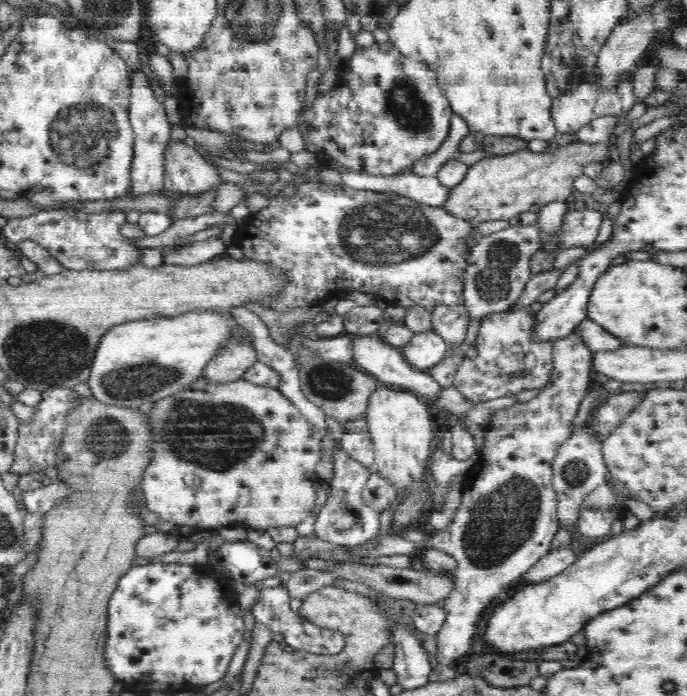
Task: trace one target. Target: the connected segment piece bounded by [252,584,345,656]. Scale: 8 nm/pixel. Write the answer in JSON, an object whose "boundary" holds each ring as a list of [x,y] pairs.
{"boundary":[[[284,584],[259,590],[259,597],[253,606],[254,618],[260,624],[267,626],[273,633],[283,634],[285,646],[294,650],[304,650],[316,655],[335,655],[342,652],[345,645],[345,636],[337,630],[320,628],[292,611],[290,607],[291,596]]]}

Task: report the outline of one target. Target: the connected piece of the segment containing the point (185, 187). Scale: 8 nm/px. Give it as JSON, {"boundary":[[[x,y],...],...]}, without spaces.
{"boundary":[[[173,136],[164,158],[165,192],[179,196],[200,196],[220,182],[221,171],[211,165],[208,157]]]}

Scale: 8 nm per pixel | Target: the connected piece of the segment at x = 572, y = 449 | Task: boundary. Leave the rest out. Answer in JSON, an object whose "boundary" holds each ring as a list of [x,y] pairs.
{"boundary":[[[601,387],[598,388],[601,392],[601,400],[598,402],[598,407],[592,410],[588,420],[585,422],[585,426],[578,432],[574,432],[558,450],[556,458],[552,460],[552,486],[557,494],[557,515],[559,518],[559,525],[566,530],[572,529],[572,534],[576,534],[578,530],[579,522],[578,516],[580,512],[580,506],[584,502],[584,498],[596,490],[598,486],[606,483],[606,476],[609,474],[608,467],[606,466],[605,460],[603,459],[602,442],[599,436],[595,436],[595,432],[588,427],[594,412],[606,402],[603,398],[610,391],[606,391]]]}

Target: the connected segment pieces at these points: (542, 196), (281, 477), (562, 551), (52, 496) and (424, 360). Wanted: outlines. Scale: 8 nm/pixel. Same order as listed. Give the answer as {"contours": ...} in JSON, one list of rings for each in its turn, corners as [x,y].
{"contours":[[[[578,141],[568,143],[550,149],[548,152],[535,153],[528,150],[520,150],[504,156],[489,155],[486,158],[470,165],[468,172],[460,184],[453,186],[442,208],[450,213],[457,220],[471,222],[475,227],[479,222],[490,222],[490,220],[509,220],[512,216],[517,216],[520,212],[530,210],[532,202],[538,204],[554,203],[555,201],[566,201],[569,196],[574,197],[570,192],[575,192],[573,185],[578,177],[584,175],[584,169],[592,162],[610,162],[610,141],[601,143],[589,143]]],[[[202,376],[193,380],[187,387],[181,388],[169,398],[154,403],[148,410],[148,442],[144,442],[144,450],[148,450],[148,462],[144,462],[144,476],[140,478],[138,489],[143,493],[145,504],[150,512],[157,514],[159,520],[170,522],[174,526],[188,526],[196,530],[208,531],[208,528],[221,528],[243,525],[250,529],[274,528],[276,526],[295,526],[312,514],[316,500],[316,487],[323,480],[318,477],[315,466],[323,456],[322,439],[324,432],[315,428],[296,408],[296,406],[280,393],[278,388],[258,385],[244,379],[231,383],[212,383]]],[[[570,545],[564,548],[551,549],[537,564],[530,567],[520,578],[521,585],[534,586],[540,582],[550,581],[570,567],[578,558],[572,552]]],[[[58,480],[51,481],[48,486],[38,488],[38,490],[22,491],[24,512],[50,512],[54,508],[54,504],[58,504],[64,498],[68,498],[70,494],[72,494],[70,485]]],[[[435,330],[426,331],[415,333],[413,340],[406,347],[400,348],[406,361],[422,371],[427,371],[428,368],[440,363],[448,352],[447,343]]]]}

